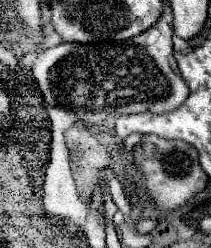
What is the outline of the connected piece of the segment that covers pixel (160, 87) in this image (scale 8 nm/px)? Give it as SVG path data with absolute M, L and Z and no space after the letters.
M158 20L146 32L122 42L104 42L100 46L64 42L36 58L32 78L46 104L76 114L86 126L144 110L170 112L184 104L190 92L172 56L172 34L172 24Z

